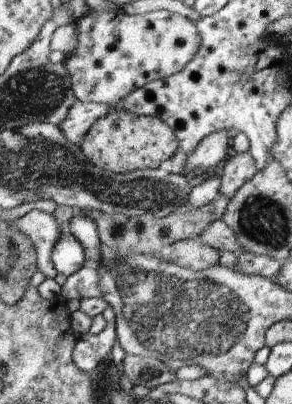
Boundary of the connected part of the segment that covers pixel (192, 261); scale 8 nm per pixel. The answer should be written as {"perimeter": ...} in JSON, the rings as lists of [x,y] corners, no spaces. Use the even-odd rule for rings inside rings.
{"perimeter":[[[200,237],[193,239],[179,240],[172,244],[171,253],[165,256],[158,256],[165,262],[199,271],[206,270],[212,265],[219,264],[221,253],[210,245],[204,244]]]}

